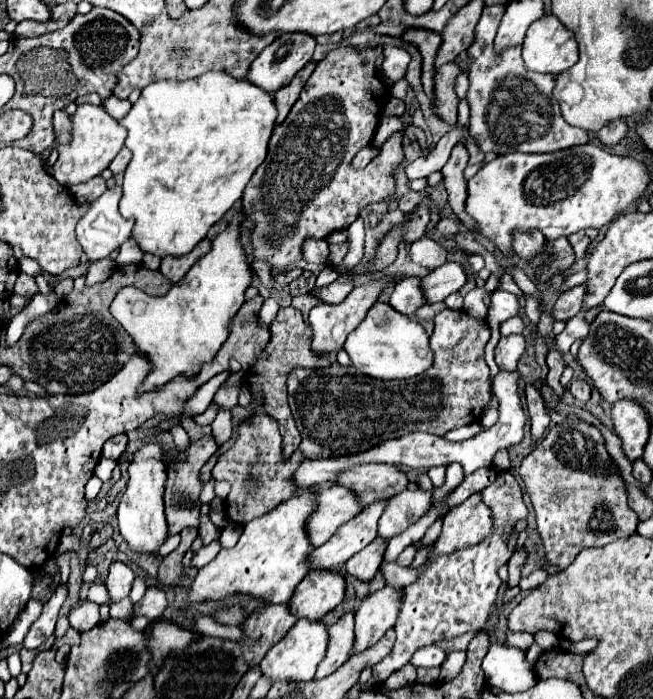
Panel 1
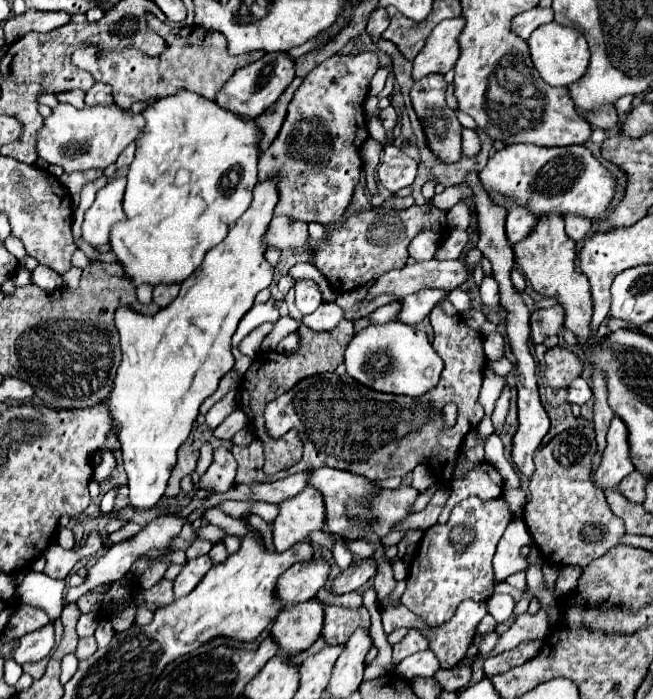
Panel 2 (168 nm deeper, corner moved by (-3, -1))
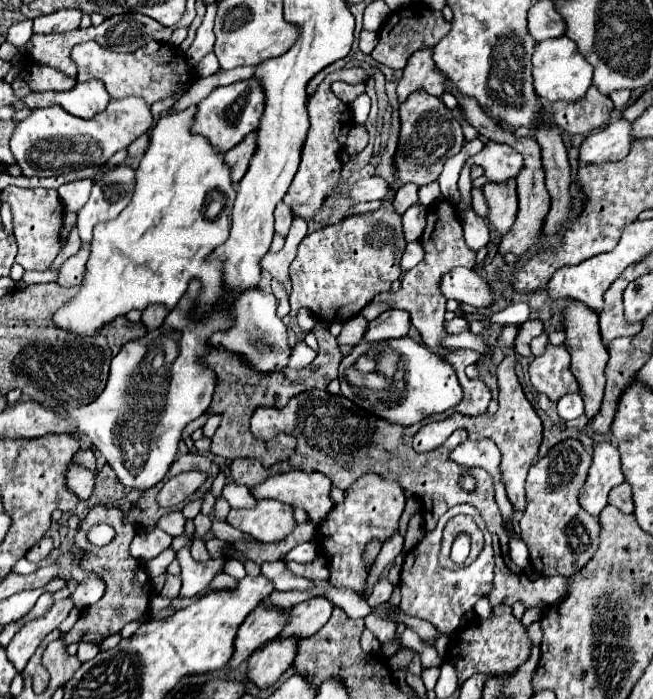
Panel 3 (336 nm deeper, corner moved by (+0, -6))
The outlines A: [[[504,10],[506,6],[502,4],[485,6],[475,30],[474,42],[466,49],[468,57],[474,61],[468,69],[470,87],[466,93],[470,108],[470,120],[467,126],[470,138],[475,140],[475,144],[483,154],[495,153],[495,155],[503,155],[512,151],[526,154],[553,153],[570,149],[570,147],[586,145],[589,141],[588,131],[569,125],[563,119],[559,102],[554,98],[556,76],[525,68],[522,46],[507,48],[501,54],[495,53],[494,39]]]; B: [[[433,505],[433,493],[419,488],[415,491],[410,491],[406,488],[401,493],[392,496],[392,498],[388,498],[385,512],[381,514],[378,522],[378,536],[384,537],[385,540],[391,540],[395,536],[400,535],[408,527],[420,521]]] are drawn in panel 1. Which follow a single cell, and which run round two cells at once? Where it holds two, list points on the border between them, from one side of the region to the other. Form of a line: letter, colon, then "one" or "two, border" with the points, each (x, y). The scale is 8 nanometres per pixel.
A: one
B: one

